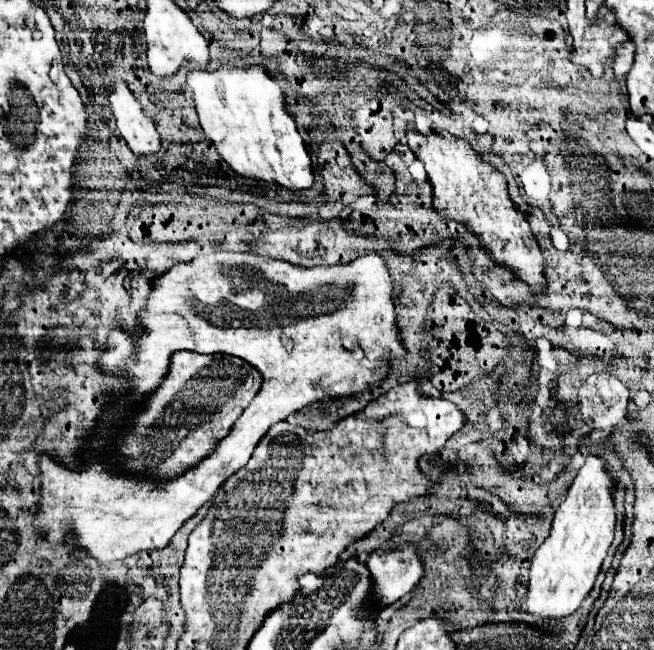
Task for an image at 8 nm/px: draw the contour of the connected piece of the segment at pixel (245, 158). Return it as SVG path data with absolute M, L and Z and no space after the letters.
M224 63L216 71L190 71L188 85L200 127L236 175L280 183L288 189L308 189L314 185L312 161L294 117L286 111L286 95L278 75L270 75L262 65L236 67Z

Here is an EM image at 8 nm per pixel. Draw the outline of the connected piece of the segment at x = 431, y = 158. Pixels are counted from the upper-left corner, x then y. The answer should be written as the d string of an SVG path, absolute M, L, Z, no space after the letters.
M412 127L408 129L408 145L426 167L434 187L434 207L472 229L494 261L512 267L522 281L540 293L544 287L542 253L528 221L510 201L506 177L494 165L484 163L480 153L476 153L466 139L450 133L442 135L432 131L430 135L422 135Z

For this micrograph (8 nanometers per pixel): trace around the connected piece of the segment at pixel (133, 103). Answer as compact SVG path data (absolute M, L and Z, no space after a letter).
M118 79L108 99L116 117L118 131L126 139L128 147L136 155L156 153L160 149L160 137L154 127L154 121L144 113L140 101L128 89L126 81Z

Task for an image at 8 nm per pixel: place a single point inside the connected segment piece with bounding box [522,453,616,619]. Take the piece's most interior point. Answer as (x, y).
(564, 568)

